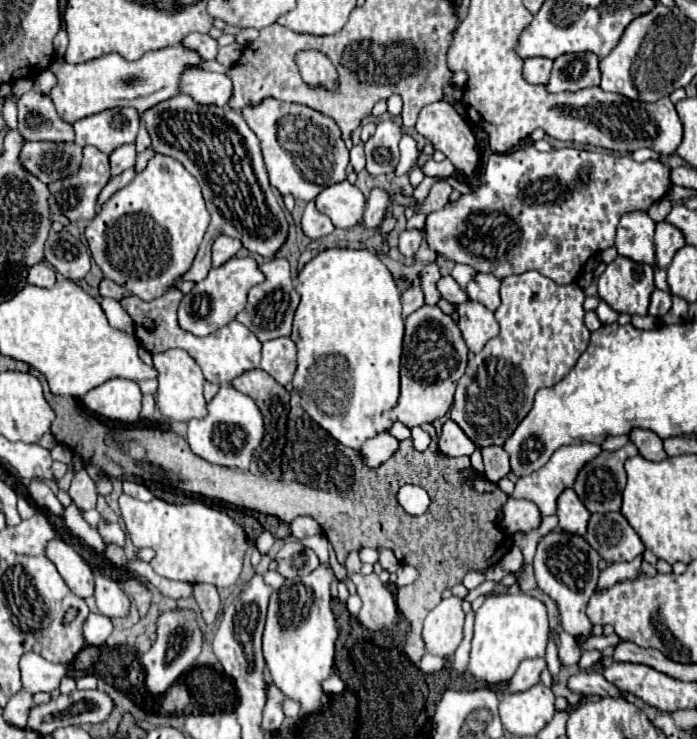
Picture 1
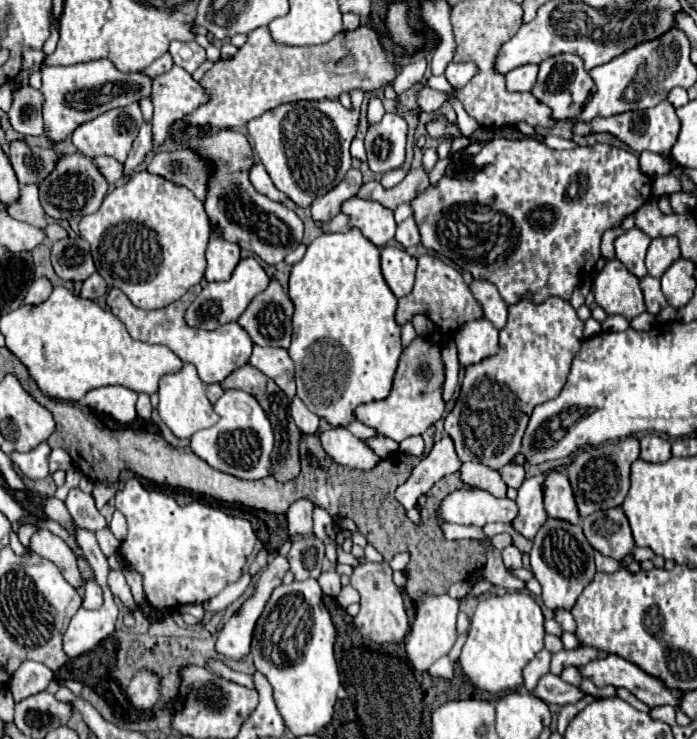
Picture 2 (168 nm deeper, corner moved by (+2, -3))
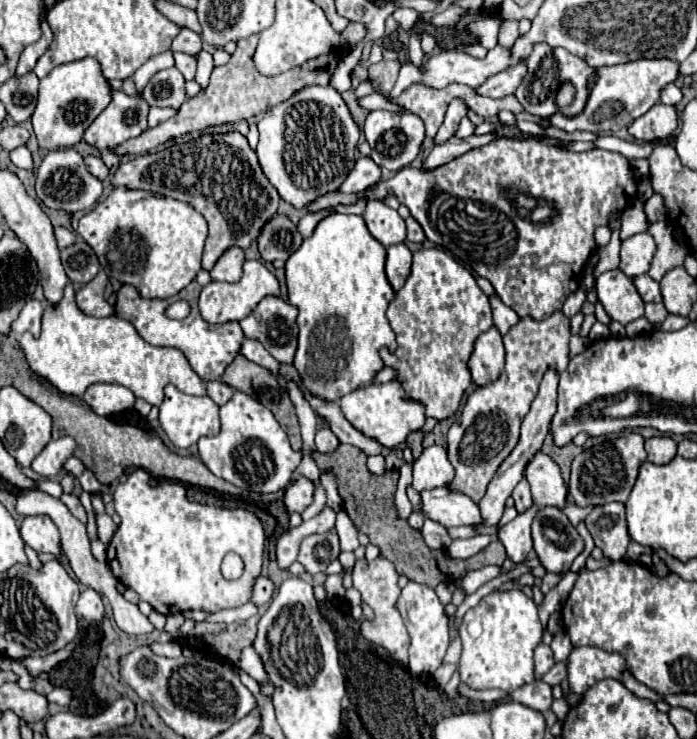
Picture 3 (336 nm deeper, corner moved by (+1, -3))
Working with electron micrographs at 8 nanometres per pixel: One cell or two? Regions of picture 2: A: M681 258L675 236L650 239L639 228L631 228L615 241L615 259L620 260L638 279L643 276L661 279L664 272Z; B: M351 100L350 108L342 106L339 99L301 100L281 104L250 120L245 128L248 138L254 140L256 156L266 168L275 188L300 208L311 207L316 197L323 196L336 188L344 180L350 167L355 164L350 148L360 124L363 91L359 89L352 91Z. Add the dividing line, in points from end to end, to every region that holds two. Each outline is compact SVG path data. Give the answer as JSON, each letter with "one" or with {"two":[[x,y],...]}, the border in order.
{"A":{"two":[[651,239],[644,256],[644,264],[648,274]]},"B":"one"}

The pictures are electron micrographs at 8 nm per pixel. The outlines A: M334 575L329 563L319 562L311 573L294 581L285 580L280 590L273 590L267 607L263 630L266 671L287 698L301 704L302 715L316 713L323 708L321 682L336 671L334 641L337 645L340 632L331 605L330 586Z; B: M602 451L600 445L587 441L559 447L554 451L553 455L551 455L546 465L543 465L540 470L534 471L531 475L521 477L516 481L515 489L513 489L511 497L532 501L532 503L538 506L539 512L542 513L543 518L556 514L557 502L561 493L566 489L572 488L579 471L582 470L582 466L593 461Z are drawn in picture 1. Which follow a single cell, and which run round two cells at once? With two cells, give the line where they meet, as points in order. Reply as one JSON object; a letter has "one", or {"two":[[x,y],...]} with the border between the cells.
{"A":"one","B":"one"}

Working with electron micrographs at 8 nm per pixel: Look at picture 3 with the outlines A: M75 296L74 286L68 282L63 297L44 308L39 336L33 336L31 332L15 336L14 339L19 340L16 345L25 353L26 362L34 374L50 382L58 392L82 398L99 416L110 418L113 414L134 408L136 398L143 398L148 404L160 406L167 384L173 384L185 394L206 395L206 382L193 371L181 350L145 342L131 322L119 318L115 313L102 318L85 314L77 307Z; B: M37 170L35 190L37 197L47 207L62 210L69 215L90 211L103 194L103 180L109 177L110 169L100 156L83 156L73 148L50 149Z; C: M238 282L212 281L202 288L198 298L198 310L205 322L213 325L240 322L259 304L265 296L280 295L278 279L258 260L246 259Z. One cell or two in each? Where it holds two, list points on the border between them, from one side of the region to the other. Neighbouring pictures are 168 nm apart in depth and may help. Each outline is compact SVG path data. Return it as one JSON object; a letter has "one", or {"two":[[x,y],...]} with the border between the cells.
{"A":{"two":[[82,397],[83,393],[93,383],[100,382],[124,385],[136,397]]},"B":{"two":[[84,159],[86,167],[97,178],[102,180]]},"C":"one"}

